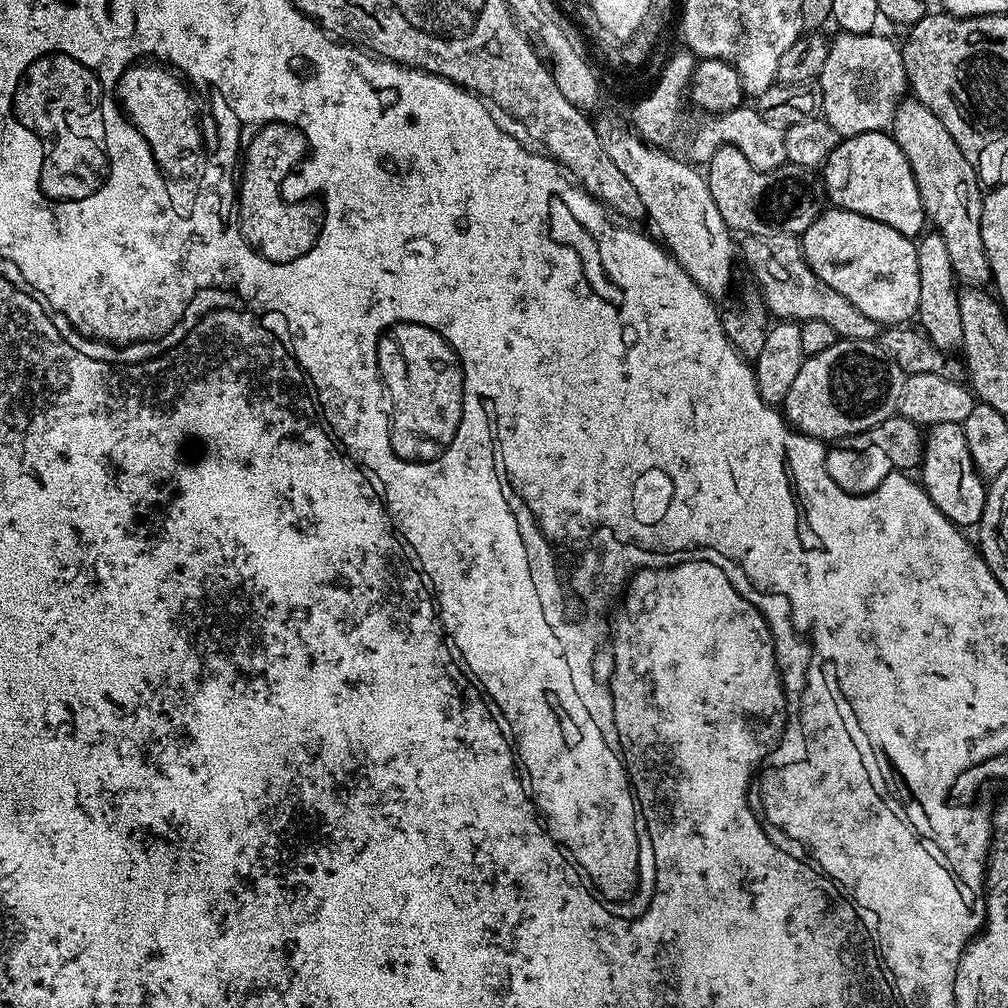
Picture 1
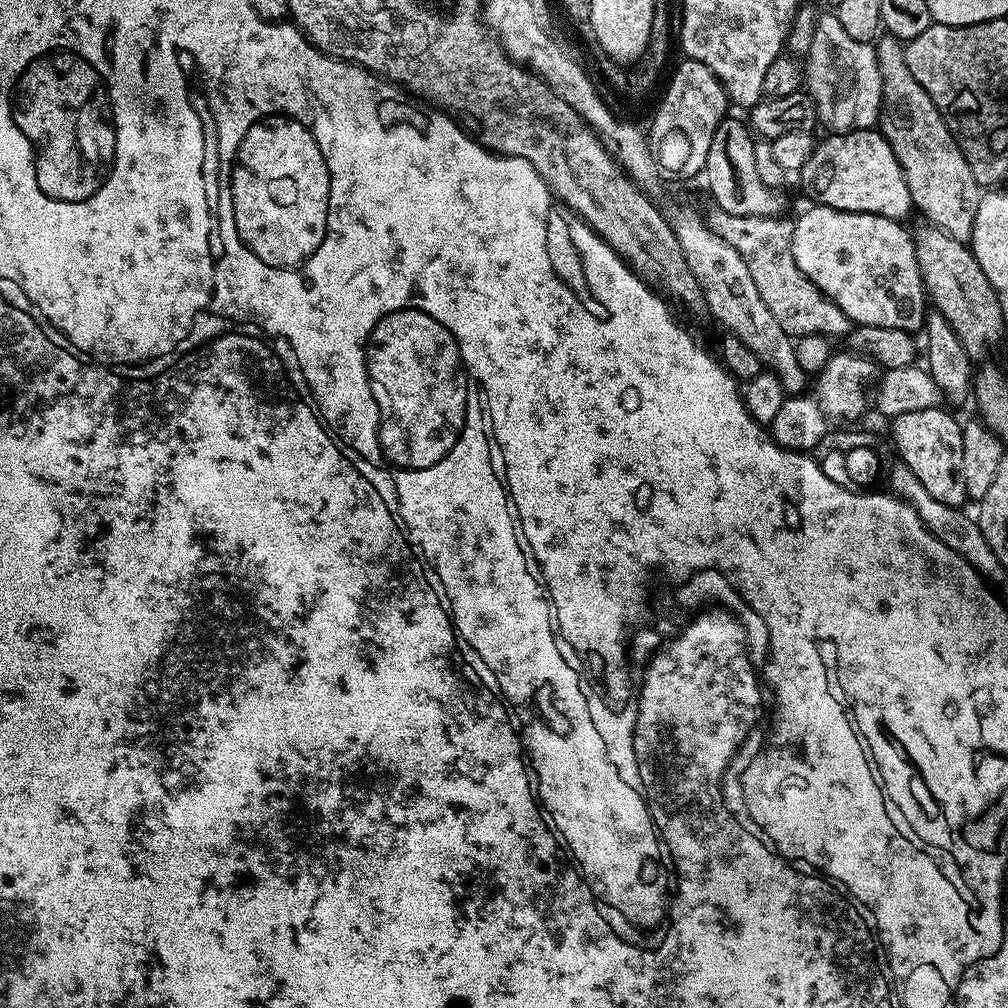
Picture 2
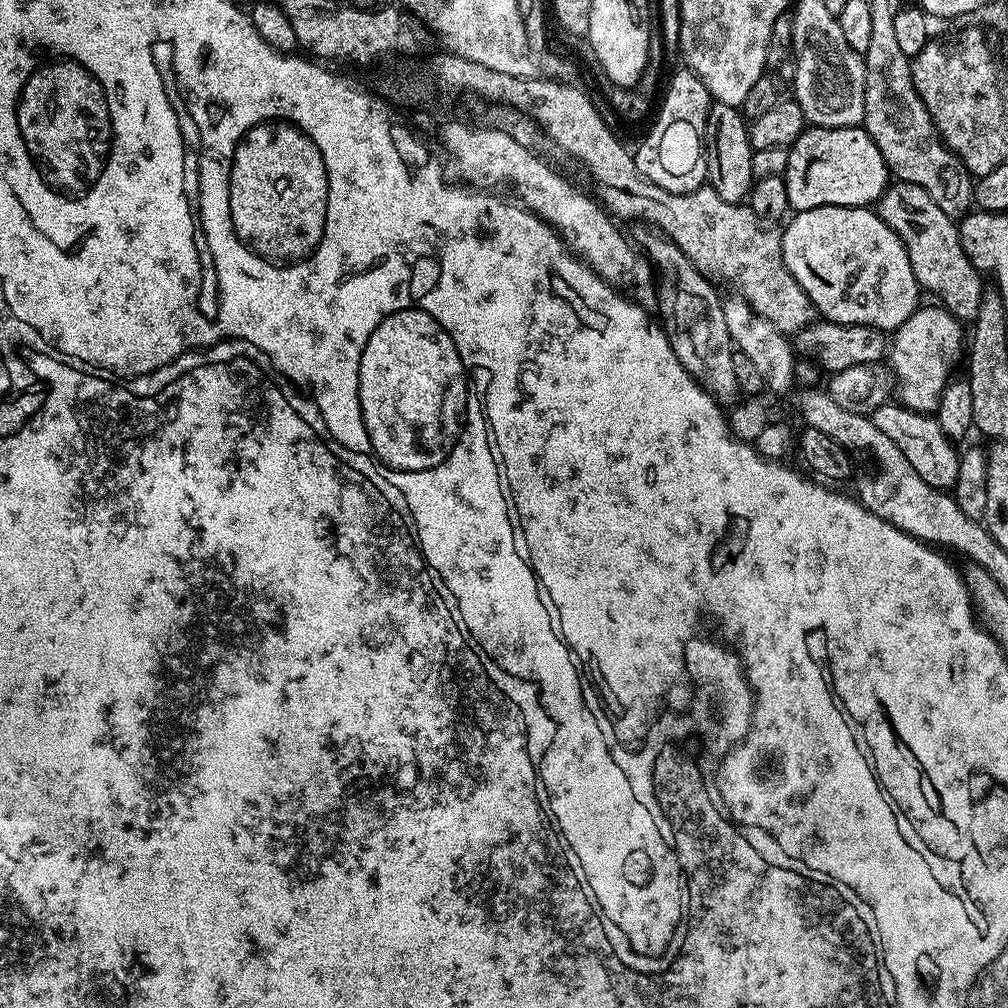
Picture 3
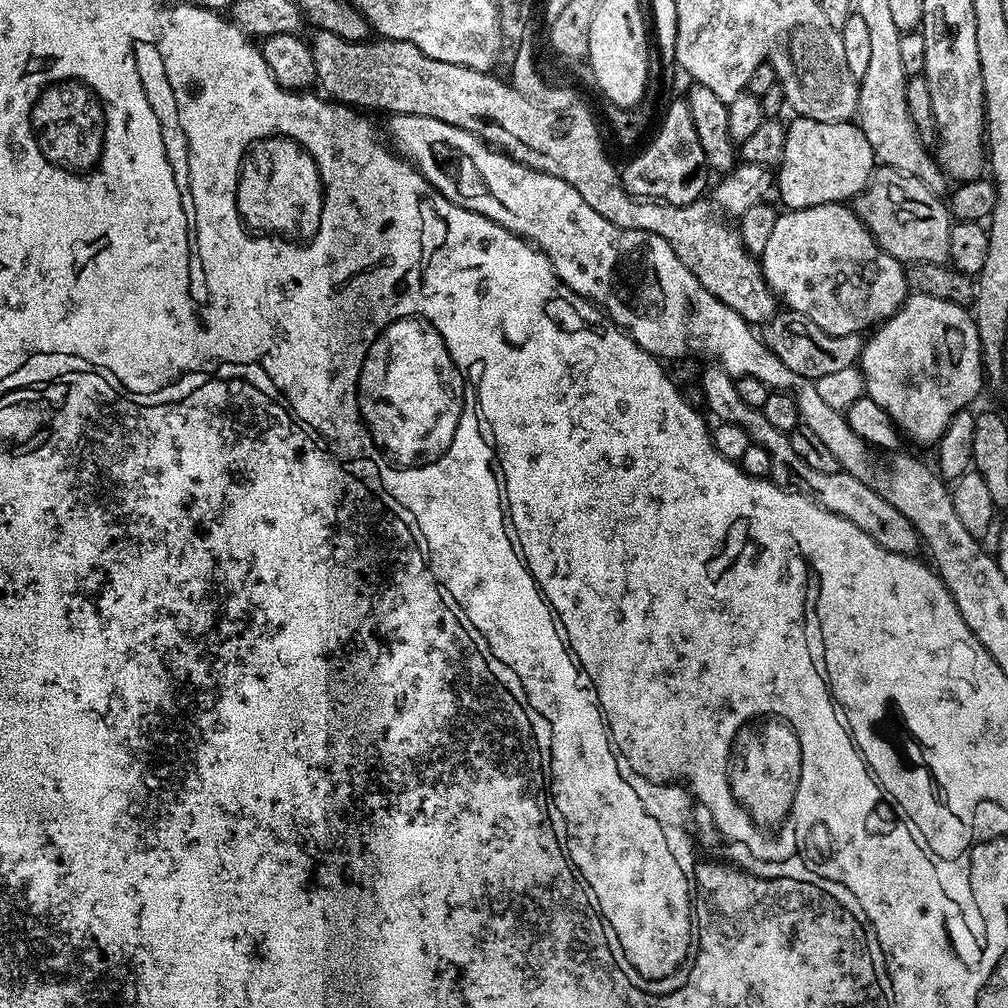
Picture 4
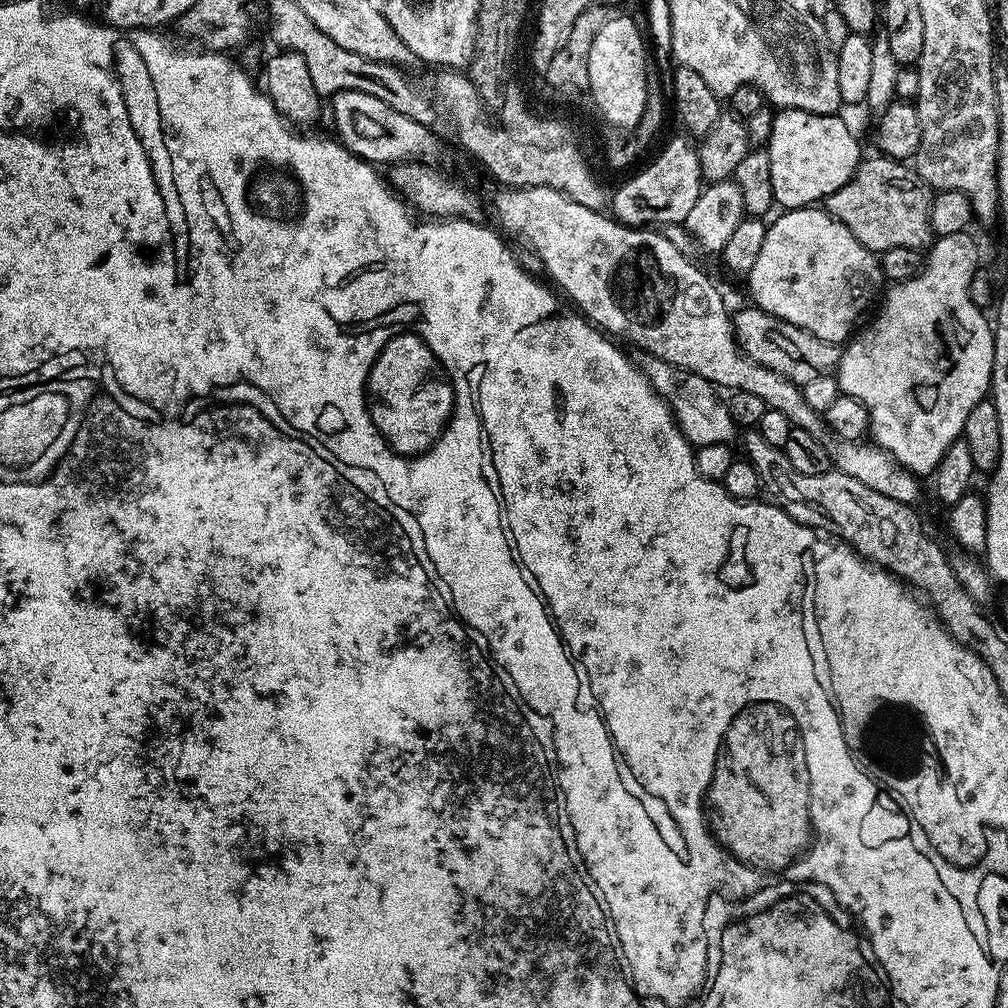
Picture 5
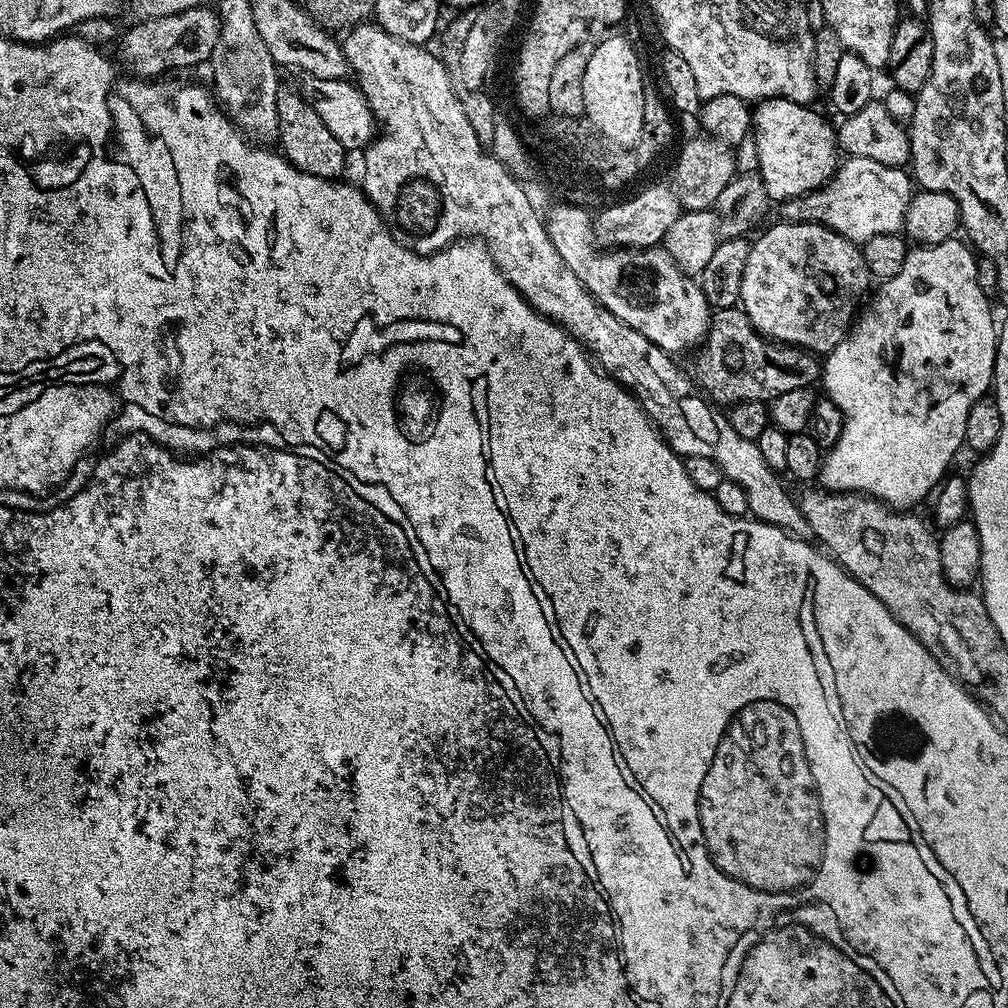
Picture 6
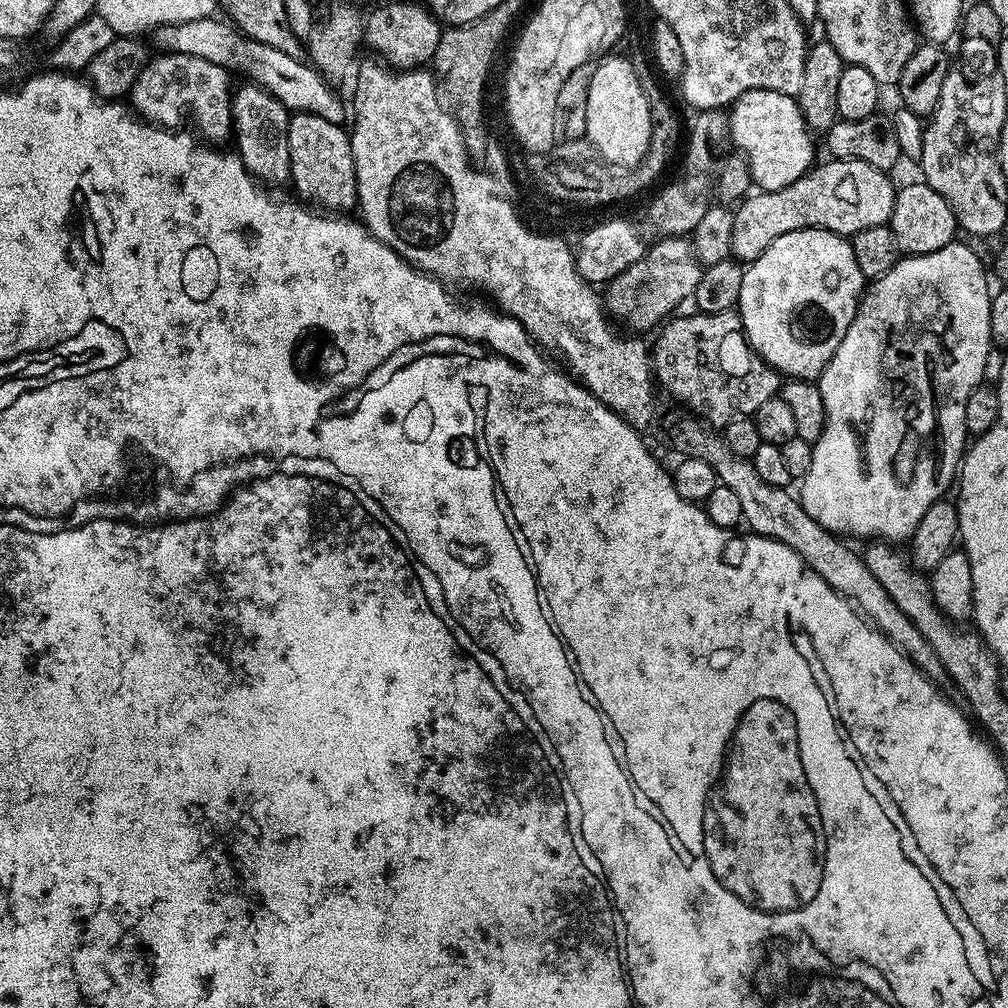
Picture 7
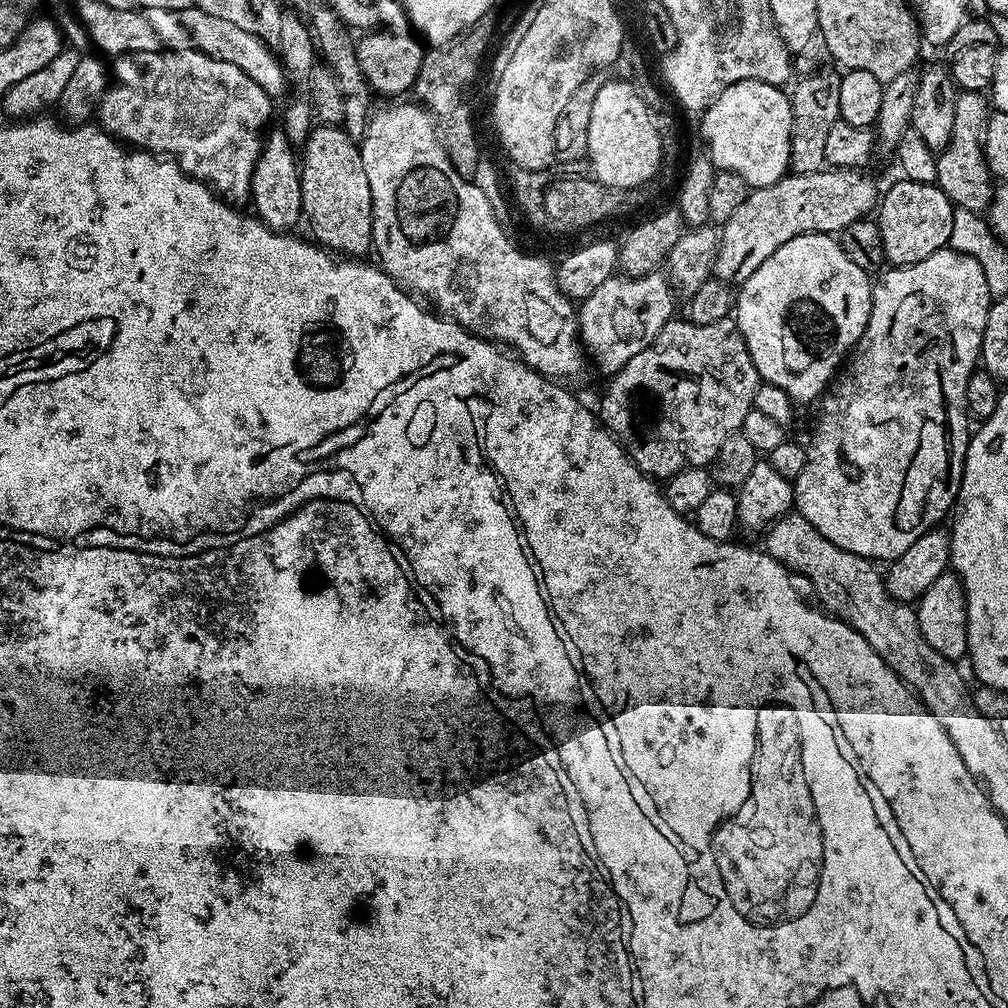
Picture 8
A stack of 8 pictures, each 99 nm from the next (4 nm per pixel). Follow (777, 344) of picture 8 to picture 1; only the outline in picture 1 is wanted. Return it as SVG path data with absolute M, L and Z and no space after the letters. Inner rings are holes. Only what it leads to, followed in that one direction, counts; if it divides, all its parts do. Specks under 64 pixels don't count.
M835 206L821 211L820 217L805 230L802 237L804 257L822 282L826 286L834 286L842 298L858 306L866 318L874 318L881 326L904 326L913 319L918 310L918 254L916 244L898 230L878 222L874 218L866 218L862 214L854 214L845 208Z

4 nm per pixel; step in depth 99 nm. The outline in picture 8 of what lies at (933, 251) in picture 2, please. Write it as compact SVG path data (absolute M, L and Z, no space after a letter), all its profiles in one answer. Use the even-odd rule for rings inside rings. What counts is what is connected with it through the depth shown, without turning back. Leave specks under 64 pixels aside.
M828 168L814 174L785 174L774 186L765 188L753 188L749 191L745 201L742 202L734 214L730 215L719 229L720 251L716 253L716 263L714 265L715 279L723 284L739 286L744 283L778 246L790 242L790 238L810 234L811 232L827 232L829 234L839 234L843 228L850 226L850 222L858 222L869 215L868 212L877 207L878 188L868 177L869 173L855 168Z

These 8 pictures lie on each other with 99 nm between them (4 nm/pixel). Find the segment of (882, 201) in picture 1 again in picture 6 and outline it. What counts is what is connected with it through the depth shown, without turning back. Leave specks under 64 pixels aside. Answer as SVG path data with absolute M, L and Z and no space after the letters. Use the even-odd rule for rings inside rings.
M762 100L754 108L754 135L757 140L760 177L768 191L769 201L783 202L813 192L832 179L838 167L838 132L815 112L815 107L789 100Z

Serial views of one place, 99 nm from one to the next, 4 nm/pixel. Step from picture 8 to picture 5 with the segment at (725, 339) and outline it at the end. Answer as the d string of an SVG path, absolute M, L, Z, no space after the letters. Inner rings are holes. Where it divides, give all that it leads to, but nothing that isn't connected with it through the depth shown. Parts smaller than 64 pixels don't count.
M747 306L732 316L732 330L740 351L752 357L755 364L766 366L771 372L782 374L790 382L803 386L814 378L831 376L840 365L841 345L822 342L810 330L802 330L782 318L774 318L761 308Z

